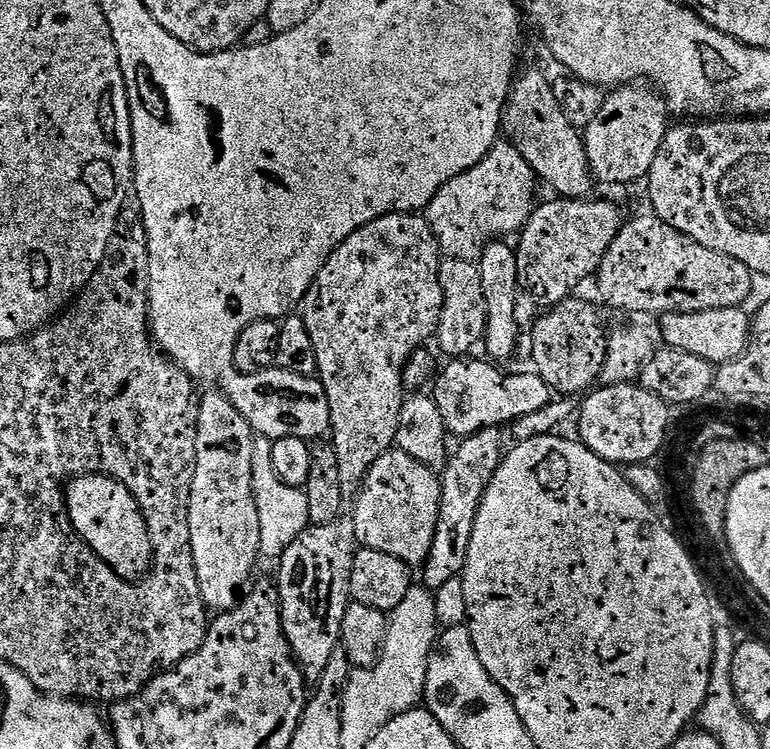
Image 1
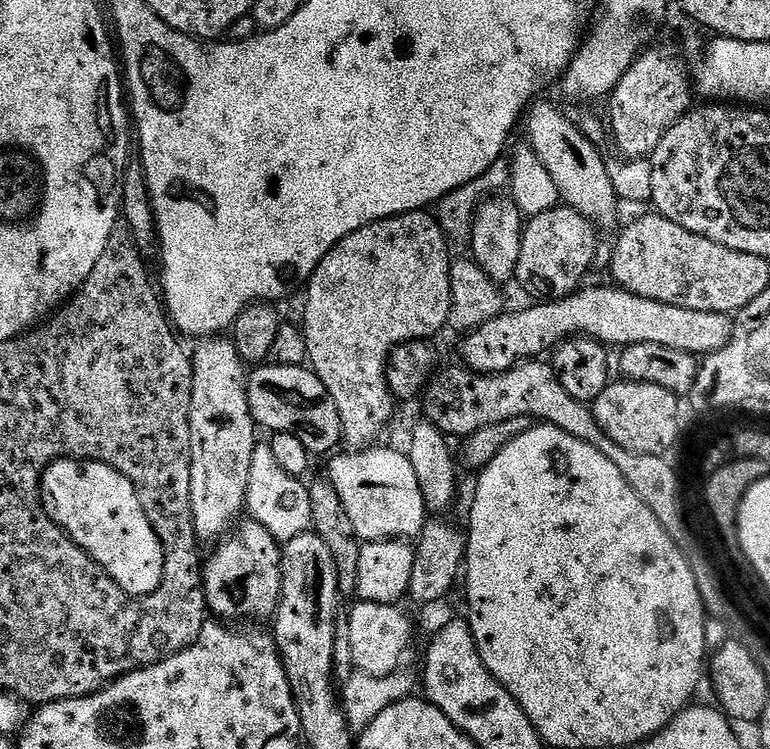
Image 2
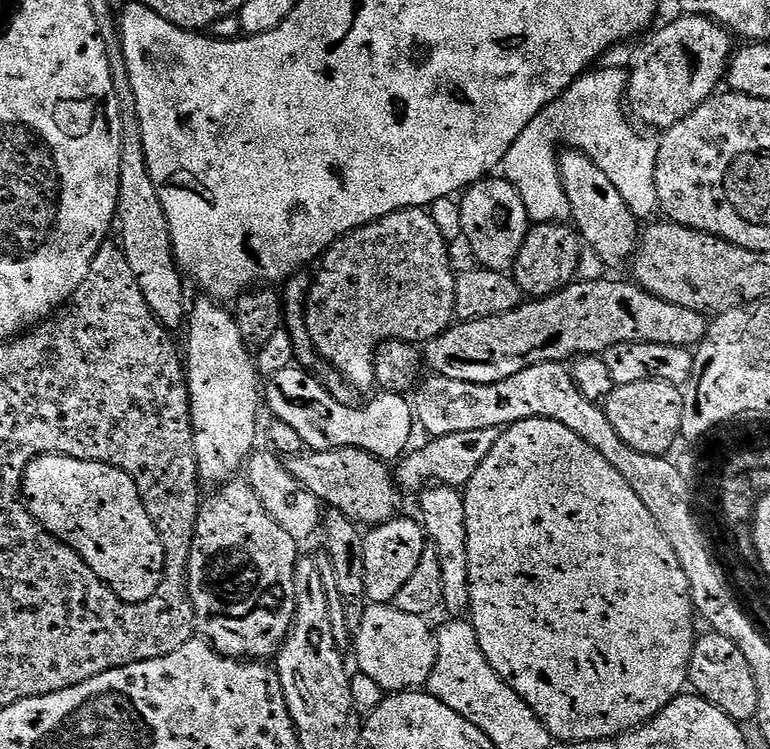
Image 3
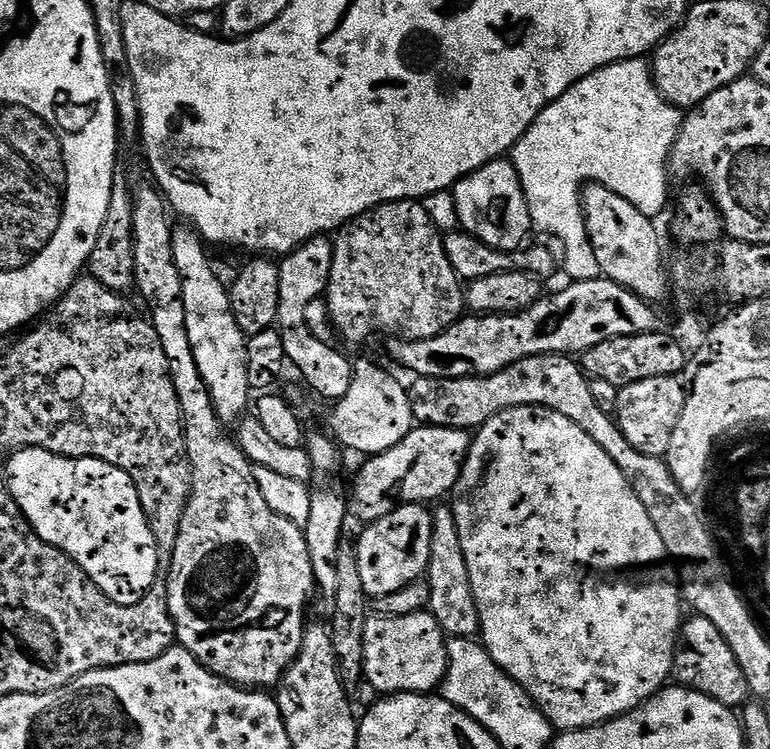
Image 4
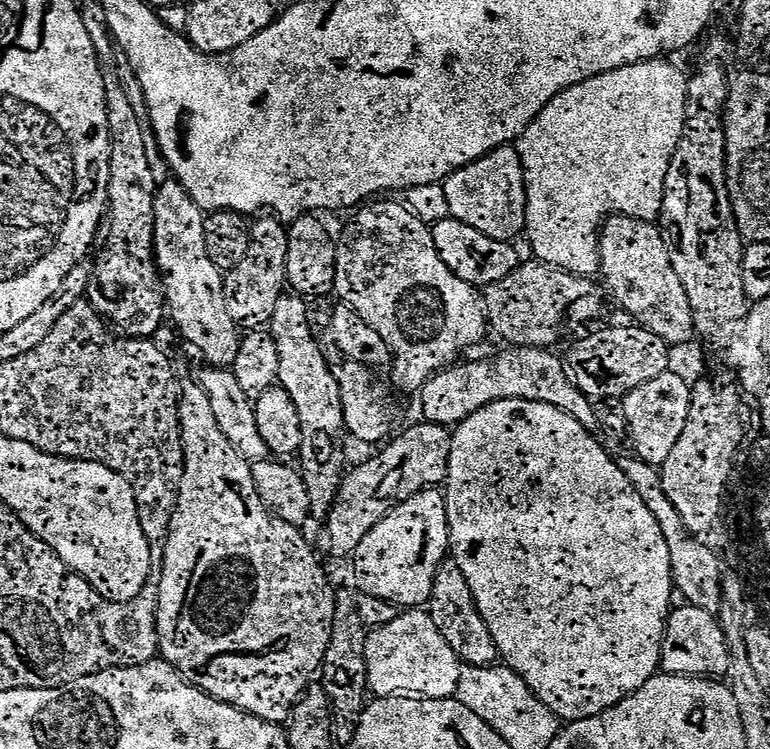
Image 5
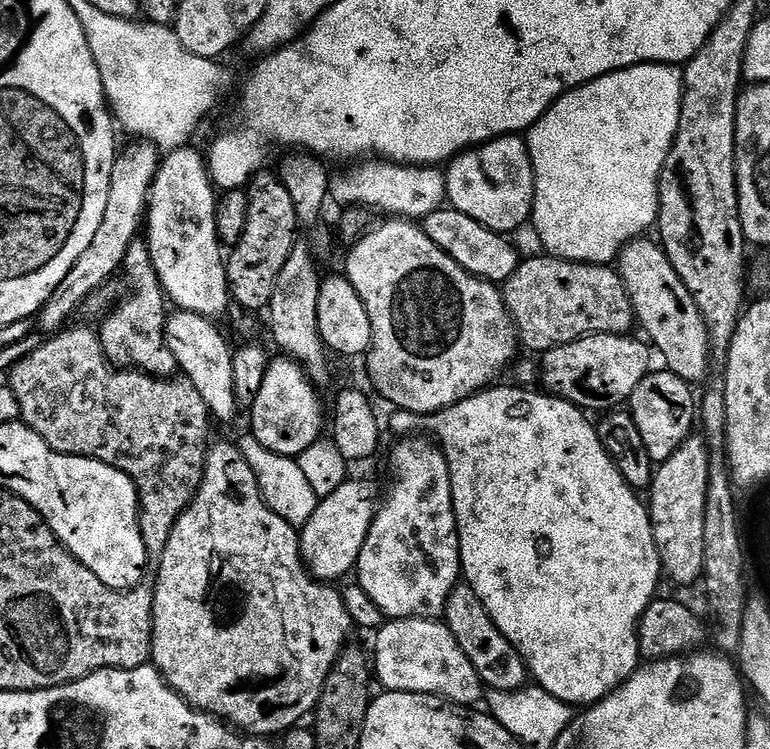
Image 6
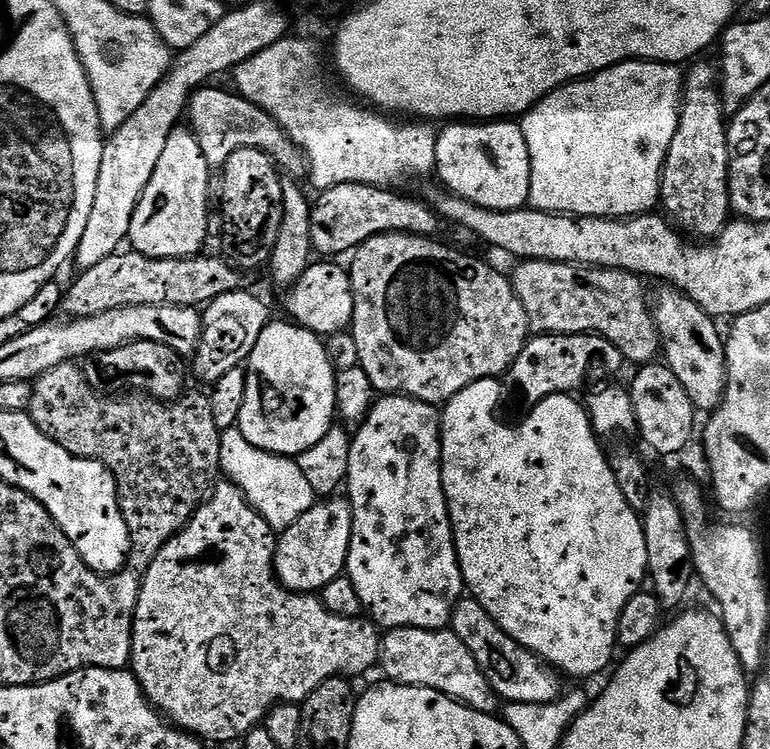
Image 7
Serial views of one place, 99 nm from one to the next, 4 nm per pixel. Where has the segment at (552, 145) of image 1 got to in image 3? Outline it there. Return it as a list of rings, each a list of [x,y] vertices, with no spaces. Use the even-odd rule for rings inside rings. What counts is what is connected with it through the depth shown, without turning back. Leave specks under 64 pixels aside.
[[[564,150],[559,153],[560,177],[570,202],[571,223],[579,239],[584,240],[589,249],[595,252],[604,265],[620,264],[623,260],[631,261],[636,255],[640,243],[642,224],[638,217],[626,206],[626,198],[618,194],[614,182],[598,170],[596,163],[584,152]]]

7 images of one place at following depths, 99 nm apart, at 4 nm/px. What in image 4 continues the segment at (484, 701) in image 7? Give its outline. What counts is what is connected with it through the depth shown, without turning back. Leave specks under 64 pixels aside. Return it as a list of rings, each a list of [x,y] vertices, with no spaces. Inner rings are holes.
[[[428,610],[402,617],[369,615],[362,661],[367,683],[380,694],[435,693],[448,672],[448,641],[444,629]]]

